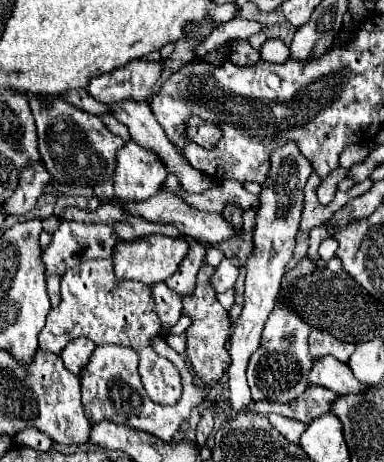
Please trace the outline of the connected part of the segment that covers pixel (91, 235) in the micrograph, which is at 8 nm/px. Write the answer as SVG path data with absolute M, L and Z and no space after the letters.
M62 223L52 235L52 243L42 251L42 261L46 265L46 275L64 275L68 269L80 265L88 259L108 259L112 257L112 245L118 241L118 235L108 225L80 225L80 223Z

